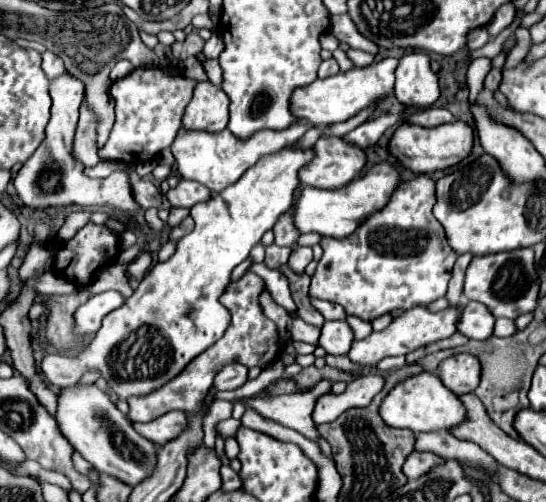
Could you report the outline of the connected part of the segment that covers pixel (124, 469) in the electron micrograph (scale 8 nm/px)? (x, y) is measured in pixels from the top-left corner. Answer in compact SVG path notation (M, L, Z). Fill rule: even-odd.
M75 384L61 390L57 422L71 446L101 474L113 474L113 478L121 478L121 482L137 486L141 480L149 478L157 466L157 446L137 434L131 422L111 404L109 396L93 384Z

